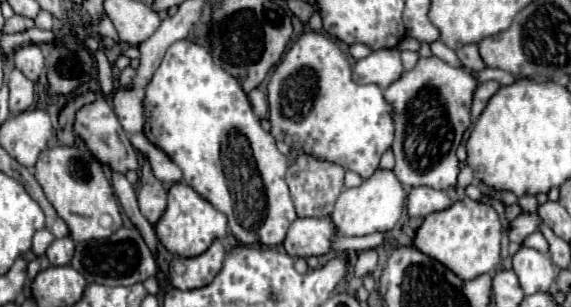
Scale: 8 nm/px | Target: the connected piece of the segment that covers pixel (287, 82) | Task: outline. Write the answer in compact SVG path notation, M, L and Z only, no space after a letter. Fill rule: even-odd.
M304 33L274 69L268 83L268 103L272 125L270 133L276 139L284 139L294 149L304 151L320 161L330 161L344 169L356 171L362 179L368 179L376 171L382 153L390 149L394 141L392 107L384 101L382 89L378 85L354 83L348 55L332 39L318 33Z

